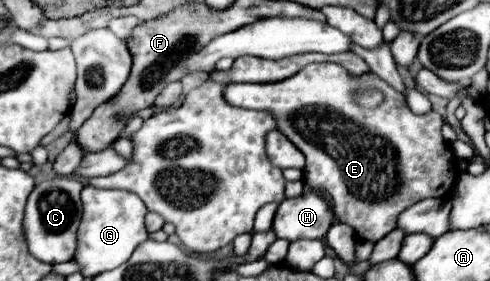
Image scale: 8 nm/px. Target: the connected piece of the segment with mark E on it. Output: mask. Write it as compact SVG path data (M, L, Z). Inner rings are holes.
M317 62L303 68L301 80L299 74L295 74L273 84L229 84L225 90L225 100L231 106L267 110L277 118L279 130L307 158L307 164L303 168L303 182L313 190L327 192L333 200L335 218L349 224L361 240L375 244L397 228L397 216L405 208L425 198L449 196L455 184L455 158L441 136L443 118L437 112L429 112L425 116L413 114L405 98L401 98L397 90L393 90L373 72L363 74L361 78L353 78L343 70L343 66L335 62ZM363 90L379 90L383 94L383 102L375 108L359 106L357 92Z

